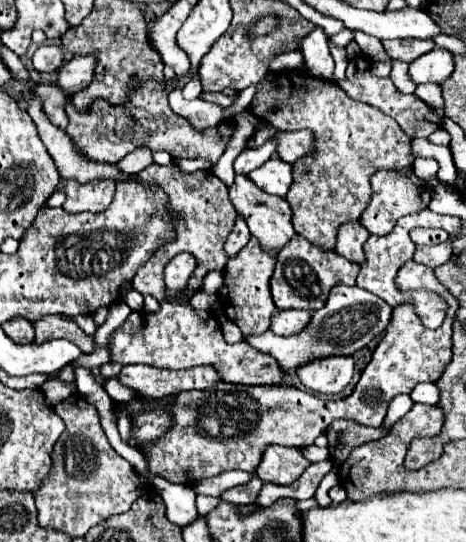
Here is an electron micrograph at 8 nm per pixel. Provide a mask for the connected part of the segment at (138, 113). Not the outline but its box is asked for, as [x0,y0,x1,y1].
[65,76,235,164]

